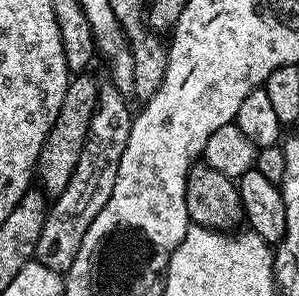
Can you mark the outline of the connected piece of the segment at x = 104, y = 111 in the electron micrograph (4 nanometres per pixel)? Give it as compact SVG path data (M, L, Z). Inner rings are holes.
M107 92L97 96L96 110L88 124L88 137L80 152L78 167L74 167L66 191L51 204L36 244L35 260L61 274L68 270L70 263L74 263L74 255L78 255L78 247L82 247L90 223L94 223L98 211L106 207L106 199L110 199L110 191L114 191L114 179L118 179L118 163L122 163L126 139L130 139L133 114L128 113L129 102L120 93Z

